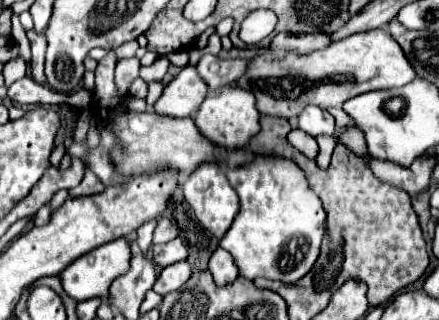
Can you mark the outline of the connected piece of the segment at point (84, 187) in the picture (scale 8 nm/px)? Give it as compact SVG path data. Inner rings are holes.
M85 164L85 176L83 176L83 180L81 180L79 186L75 186L75 188L69 190L69 196L73 196L73 198L77 198L77 196L89 196L89 194L99 194L103 190L105 190L105 186L101 184L101 180Z

